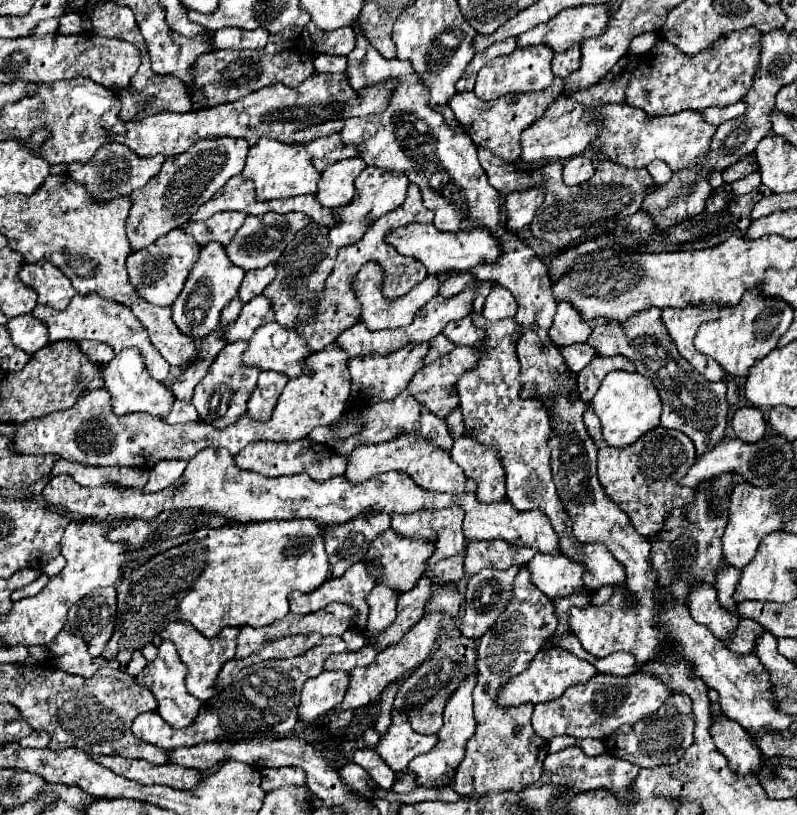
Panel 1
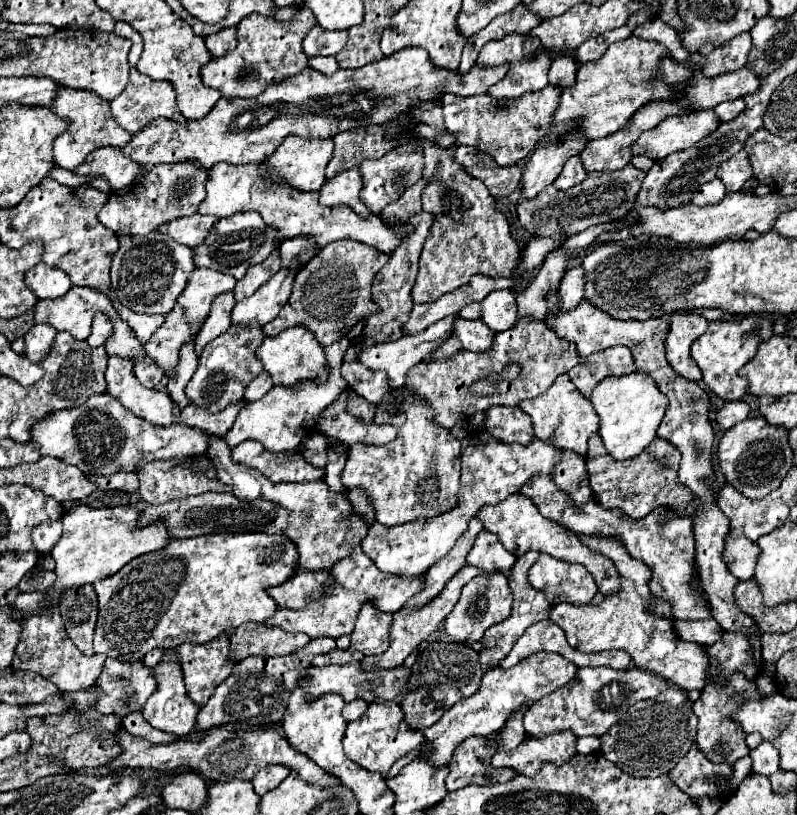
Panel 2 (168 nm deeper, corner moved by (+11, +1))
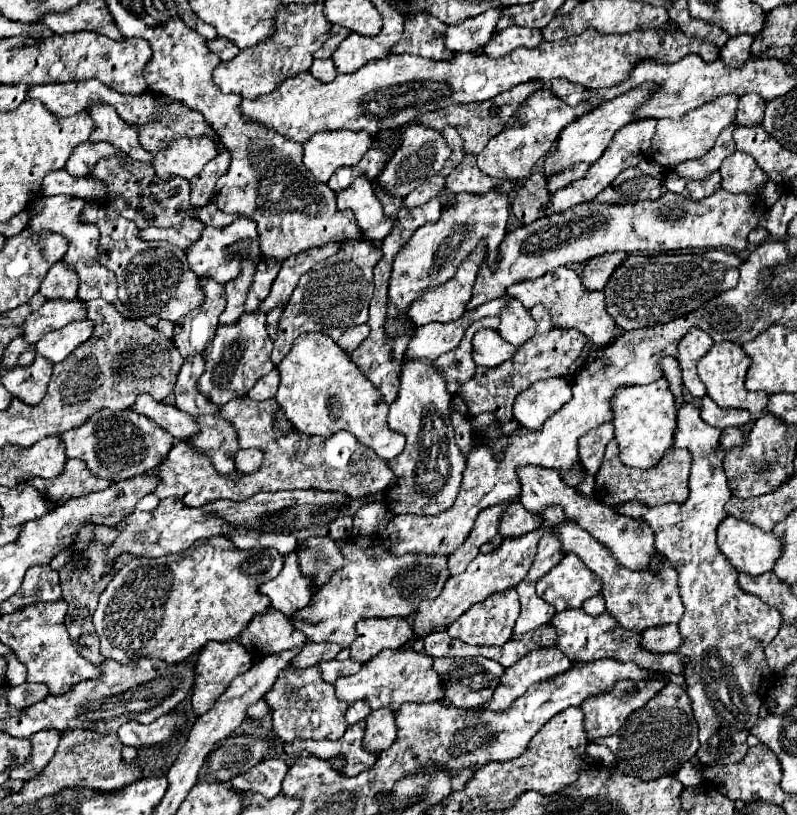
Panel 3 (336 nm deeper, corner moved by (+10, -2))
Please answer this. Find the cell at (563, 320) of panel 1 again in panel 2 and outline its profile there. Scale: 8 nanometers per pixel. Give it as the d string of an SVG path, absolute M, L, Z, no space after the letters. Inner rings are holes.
M570 268L566 270L560 288L558 288L558 308L560 310L572 310L580 304L584 298L584 272L582 268Z

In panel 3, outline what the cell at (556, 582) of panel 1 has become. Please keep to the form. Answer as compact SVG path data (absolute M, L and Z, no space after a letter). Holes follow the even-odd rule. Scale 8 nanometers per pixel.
M569 553L559 565L555 565L537 583L537 595L555 607L555 611L565 611L571 607L581 607L583 601L601 593L601 579L595 577L585 563Z

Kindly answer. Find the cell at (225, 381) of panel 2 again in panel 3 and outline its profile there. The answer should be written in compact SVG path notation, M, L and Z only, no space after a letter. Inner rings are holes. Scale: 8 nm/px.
M261 311L243 313L233 325L219 325L215 339L205 349L209 349L209 353L205 355L207 369L199 379L199 389L217 405L225 405L231 399L245 397L249 389L275 367L271 363L273 343L271 339L267 339L265 313Z

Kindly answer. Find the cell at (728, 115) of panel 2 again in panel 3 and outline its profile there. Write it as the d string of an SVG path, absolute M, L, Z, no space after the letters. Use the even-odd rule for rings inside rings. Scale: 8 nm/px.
M751 93L751 95L743 95L739 99L739 107L737 107L737 125L745 125L745 127L755 127L755 125L761 125L763 121L763 113L765 113L765 105L767 101L757 95L757 93Z

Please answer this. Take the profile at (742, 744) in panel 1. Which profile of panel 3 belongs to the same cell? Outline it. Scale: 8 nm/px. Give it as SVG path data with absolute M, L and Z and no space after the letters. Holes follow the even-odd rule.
M693 403L679 407L677 421L675 447L685 447L693 455L687 501L657 507L629 501L613 509L621 515L645 521L655 533L657 551L663 553L679 573L679 593L685 613L679 621L683 643L675 653L687 659L683 677L699 725L701 747L697 759L707 765L729 765L739 763L747 753L749 729L759 719L759 707L767 691L765 681L771 679L765 647L781 629L781 613L739 587L735 567L717 547L717 527L727 517L723 505L731 497L723 457L719 457L723 455L719 449L721 431L703 423L699 407Z

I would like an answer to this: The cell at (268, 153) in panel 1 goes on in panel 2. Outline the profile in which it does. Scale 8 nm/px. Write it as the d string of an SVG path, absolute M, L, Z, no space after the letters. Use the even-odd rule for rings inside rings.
M286 136L284 142L260 162L260 170L264 172L264 178L270 186L282 186L288 184L302 192L318 192L322 188L326 176L324 168L332 156L332 144L330 138L324 140L312 140L312 138L298 138L298 136Z

